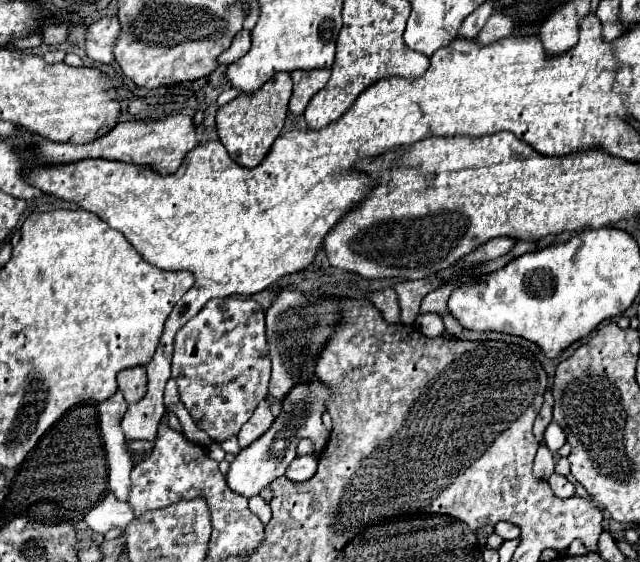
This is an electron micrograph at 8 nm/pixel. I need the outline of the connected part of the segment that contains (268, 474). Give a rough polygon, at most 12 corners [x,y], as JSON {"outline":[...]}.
{"outline":[[297,383],[273,425],[229,467],[229,487],[253,497],[281,477],[303,437],[321,445],[333,391]]}

